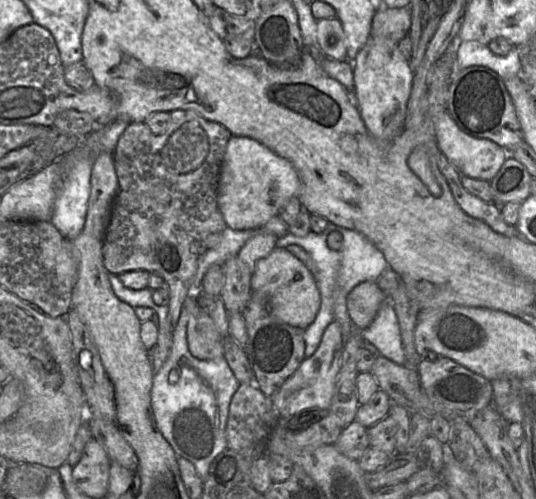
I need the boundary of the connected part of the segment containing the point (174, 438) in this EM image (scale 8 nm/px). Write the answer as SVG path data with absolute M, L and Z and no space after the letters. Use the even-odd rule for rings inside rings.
M183 305L179 321L173 331L169 356L154 376L151 405L157 427L163 437L170 443L178 456L187 459L194 465L197 474L204 481L213 460L227 449L226 425L229 407L240 382L235 377L225 356L215 359L199 359L190 352L187 327L188 311Z

